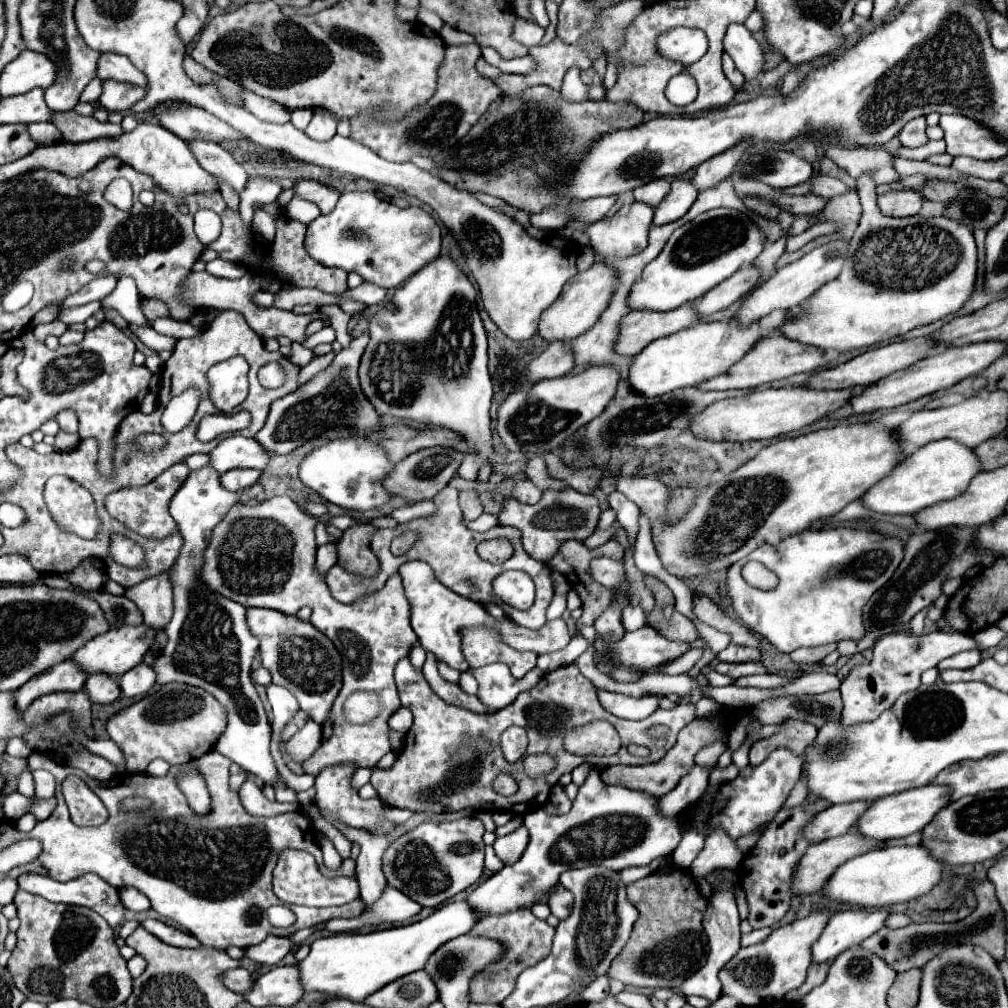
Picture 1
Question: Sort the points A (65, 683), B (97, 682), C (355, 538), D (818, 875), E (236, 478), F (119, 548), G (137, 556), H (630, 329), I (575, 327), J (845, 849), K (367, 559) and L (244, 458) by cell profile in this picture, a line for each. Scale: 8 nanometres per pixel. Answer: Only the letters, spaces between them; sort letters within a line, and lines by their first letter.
A
B
C K
D J
E
F G
H
I
L

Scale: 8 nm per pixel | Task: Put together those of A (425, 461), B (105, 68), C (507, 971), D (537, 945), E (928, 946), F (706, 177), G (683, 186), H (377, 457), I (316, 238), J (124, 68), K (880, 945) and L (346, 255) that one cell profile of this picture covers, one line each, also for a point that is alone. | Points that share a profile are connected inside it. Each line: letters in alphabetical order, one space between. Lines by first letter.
A
B J
C D
E K
F
G
H
I L

